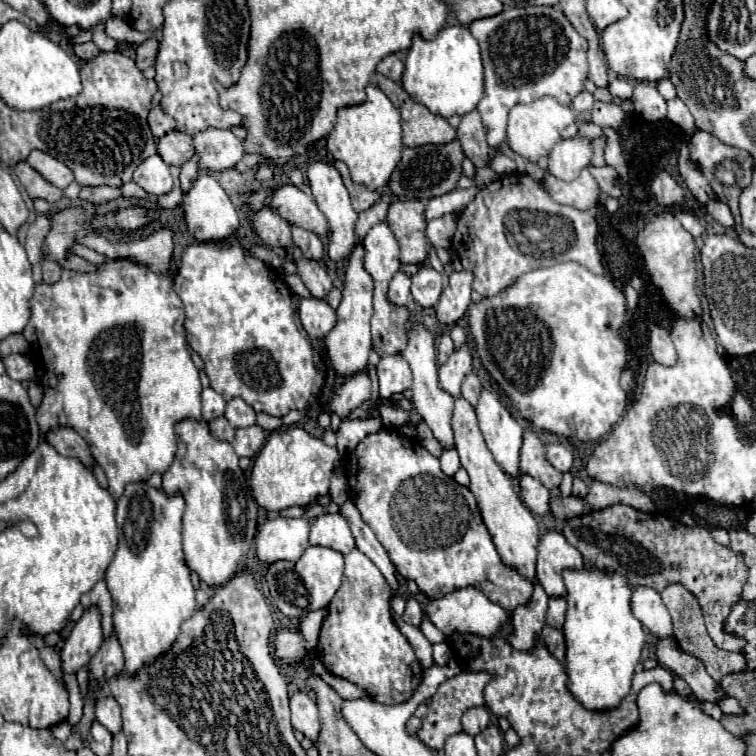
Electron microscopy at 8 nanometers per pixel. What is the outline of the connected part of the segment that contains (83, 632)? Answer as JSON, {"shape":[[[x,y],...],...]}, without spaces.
{"shape":[[[94,606],[84,612],[84,616],[72,628],[70,636],[66,638],[60,650],[62,672],[76,674],[80,668],[84,668],[90,662],[90,658],[98,652],[102,640],[104,638],[100,628],[100,612]]]}

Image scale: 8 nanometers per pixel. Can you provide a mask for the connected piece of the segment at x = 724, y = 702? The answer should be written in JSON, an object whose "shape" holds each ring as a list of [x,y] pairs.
{"shape":[[[722,696],[718,706],[720,706],[720,710],[722,710],[724,714],[742,714],[740,704],[738,704],[734,698],[730,698],[730,696]]]}

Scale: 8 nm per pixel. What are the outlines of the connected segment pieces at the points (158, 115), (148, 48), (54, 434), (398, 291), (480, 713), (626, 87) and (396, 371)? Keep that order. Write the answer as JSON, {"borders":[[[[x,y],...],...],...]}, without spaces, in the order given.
{"borders":[[[[160,104],[150,110],[150,114],[148,114],[148,124],[150,124],[150,130],[152,130],[154,138],[162,138],[166,132],[170,132],[170,130],[176,128],[176,122],[172,120],[172,116],[168,116],[168,114],[162,112]]],[[[150,38],[144,44],[140,44],[138,50],[136,50],[136,66],[140,70],[146,70],[148,66],[154,66],[156,52],[158,52],[158,40],[156,38]]],[[[58,426],[54,428],[48,436],[46,436],[48,444],[52,444],[56,448],[56,452],[60,452],[62,456],[76,456],[76,460],[80,460],[86,468],[94,468],[94,458],[92,458],[92,452],[86,444],[86,440],[74,432],[72,428],[66,428],[66,426]]],[[[396,272],[396,276],[390,282],[390,290],[388,290],[388,300],[396,306],[404,306],[410,304],[410,278],[404,272]]],[[[474,706],[474,708],[468,708],[462,716],[462,726],[464,726],[464,732],[470,734],[470,736],[476,736],[480,734],[486,726],[490,724],[490,712],[486,706]]],[[[618,76],[614,78],[610,84],[608,84],[608,90],[614,94],[614,96],[620,96],[620,98],[631,98],[632,96],[632,82],[624,76]]],[[[402,354],[384,356],[376,370],[382,400],[390,400],[394,394],[402,394],[412,386],[412,372]]]]}

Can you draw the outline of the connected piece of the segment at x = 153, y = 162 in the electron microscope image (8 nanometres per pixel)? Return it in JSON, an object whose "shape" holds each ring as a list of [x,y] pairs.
{"shape":[[[154,154],[134,170],[134,182],[142,186],[148,194],[154,196],[168,194],[172,190],[170,166],[158,154]]]}

